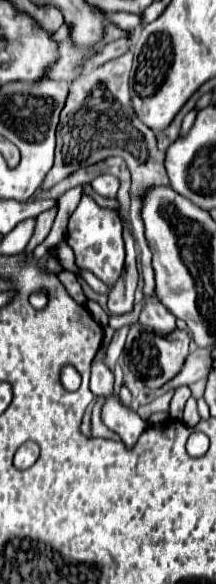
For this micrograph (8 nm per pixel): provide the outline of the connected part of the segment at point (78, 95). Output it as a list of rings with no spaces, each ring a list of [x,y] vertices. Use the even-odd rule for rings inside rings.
[[[127,52],[119,58],[113,58],[109,62],[105,62],[103,66],[91,70],[91,72],[83,72],[69,90],[69,98],[67,104],[61,112],[61,124],[57,126],[57,150],[55,150],[55,164],[49,170],[43,188],[51,188],[53,184],[57,184],[59,180],[63,180],[65,176],[69,176],[71,172],[91,166],[103,158],[109,156],[121,156],[131,174],[133,174],[133,188],[131,188],[131,226],[133,226],[133,234],[137,238],[137,244],[141,248],[141,264],[143,264],[143,280],[145,280],[145,288],[143,294],[145,298],[149,298],[143,306],[143,312],[139,316],[139,324],[159,332],[159,334],[169,334],[175,330],[175,316],[157,300],[153,300],[153,268],[151,268],[151,250],[145,242],[143,236],[143,224],[139,218],[139,190],[141,188],[151,188],[151,186],[161,186],[161,184],[169,184],[167,180],[167,172],[163,166],[165,154],[157,148],[157,138],[155,132],[149,130],[145,124],[141,124],[141,120],[137,118],[137,114],[133,112],[133,104],[131,104],[131,96],[129,96],[129,70],[131,70],[131,60],[133,54]]]

